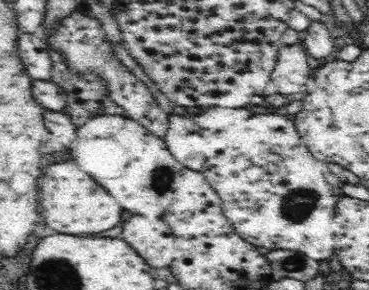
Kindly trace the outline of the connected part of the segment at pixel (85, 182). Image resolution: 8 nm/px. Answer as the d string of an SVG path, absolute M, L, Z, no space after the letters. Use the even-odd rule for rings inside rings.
M70 160L54 162L42 170L42 178L38 184L38 202L42 208L44 224L50 230L64 234L96 234L106 230L118 222L120 208L112 202L112 198L100 190L84 172L80 172Z

